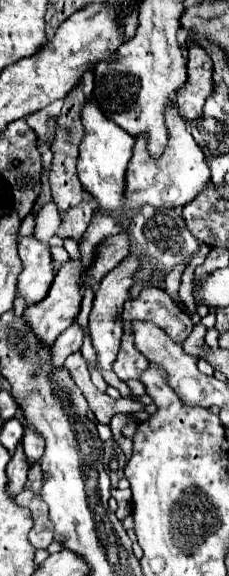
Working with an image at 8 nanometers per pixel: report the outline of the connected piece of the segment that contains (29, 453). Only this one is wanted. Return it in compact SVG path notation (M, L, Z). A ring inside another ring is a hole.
M18 415L18 419L22 421L22 425L26 429L26 433L22 437L24 451L26 451L26 459L28 459L28 463L38 463L42 459L42 453L44 453L44 439L26 425L26 419L22 415Z

